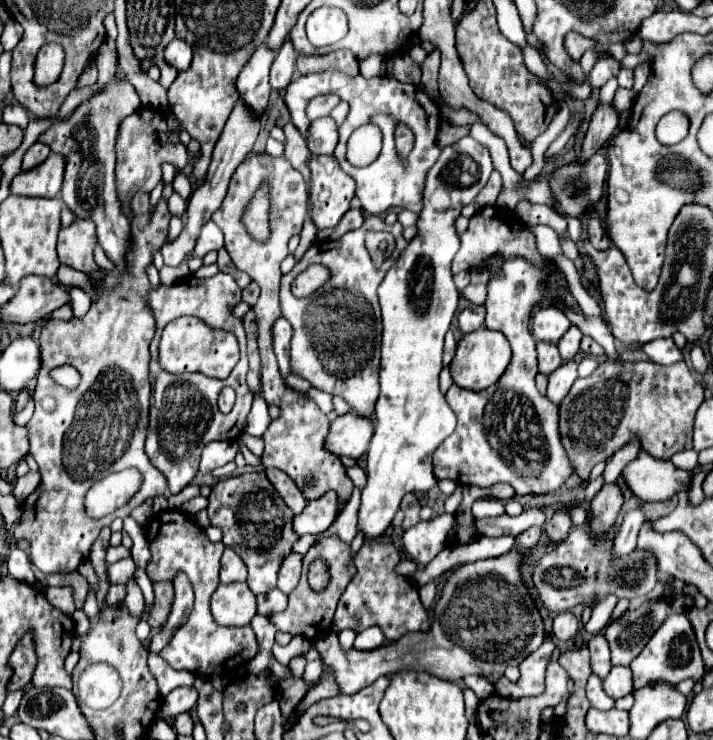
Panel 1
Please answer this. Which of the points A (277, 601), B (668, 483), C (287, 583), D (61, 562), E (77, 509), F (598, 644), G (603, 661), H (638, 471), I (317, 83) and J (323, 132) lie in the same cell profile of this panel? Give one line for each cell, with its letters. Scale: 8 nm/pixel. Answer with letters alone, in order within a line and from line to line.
A
B H
C
D E
F G
I
J

